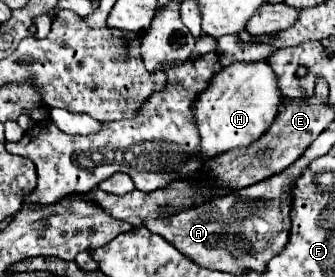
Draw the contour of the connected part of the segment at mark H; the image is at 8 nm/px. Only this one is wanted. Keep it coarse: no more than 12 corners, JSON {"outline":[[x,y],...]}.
{"outline":[[268,60],[232,62],[190,106],[208,160],[250,146],[284,96]]}

